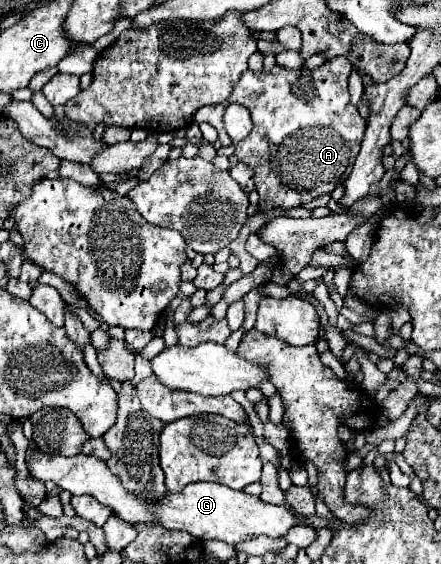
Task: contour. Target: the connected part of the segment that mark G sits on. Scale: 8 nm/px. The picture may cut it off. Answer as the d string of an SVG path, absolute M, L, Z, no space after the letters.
M30 445L26 449L26 465L34 479L44 477L40 481L54 481L60 489L70 491L72 495L92 495L128 523L156 523L166 529L186 531L196 539L218 539L236 545L254 535L282 537L292 525L298 523L298 519L286 507L264 503L260 497L248 495L244 491L234 491L220 483L190 483L180 493L168 493L158 501L144 503L124 489L120 479L116 479L116 475L108 471L108 465L104 461L84 453L64 457L60 453L44 453L40 449L32 451Z

